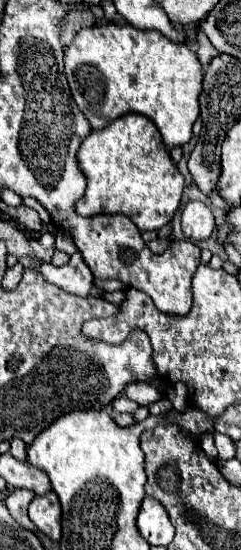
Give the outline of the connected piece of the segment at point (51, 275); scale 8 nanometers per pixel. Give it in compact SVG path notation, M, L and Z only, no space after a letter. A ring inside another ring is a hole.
M73 254L69 264L57 268L53 264L47 264L47 262L41 262L41 260L31 260L31 258L19 258L19 262L25 266L25 268L31 268L35 266L43 276L49 278L51 284L71 292L71 294L77 294L77 296L89 296L91 294L91 288L93 288L93 274L91 270L87 268L87 264L83 262L81 254Z

